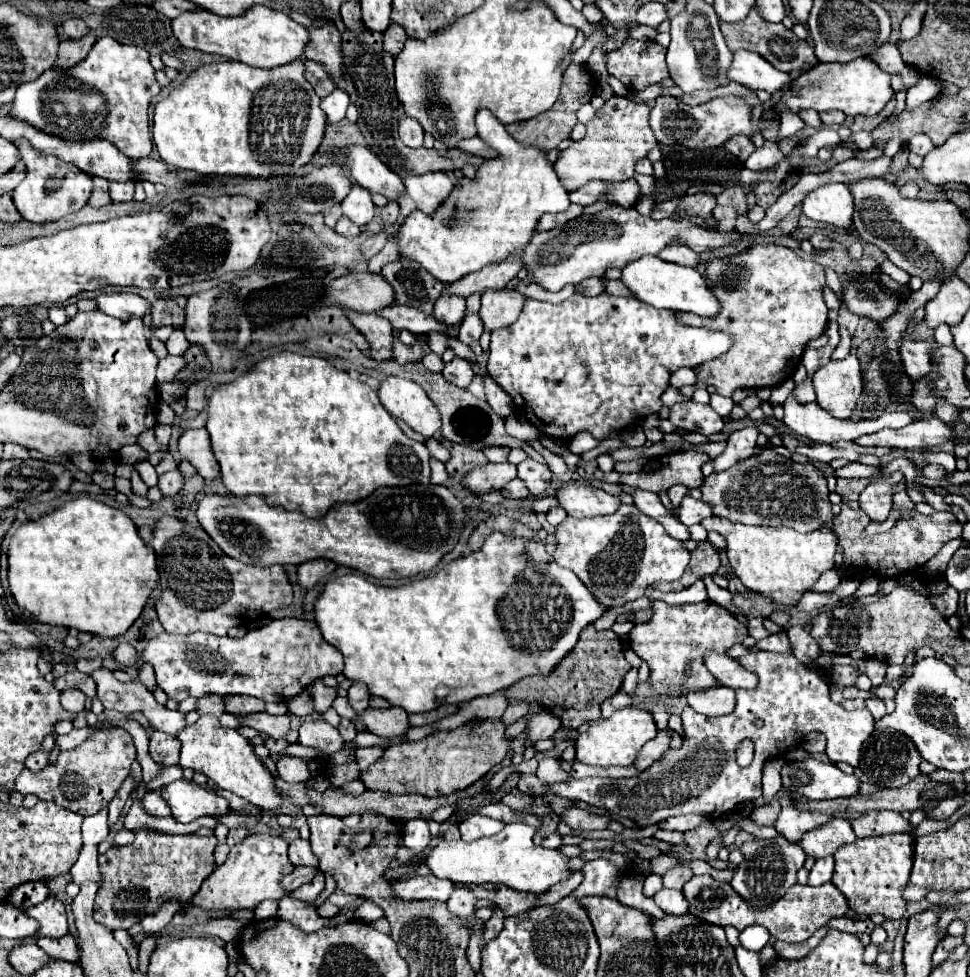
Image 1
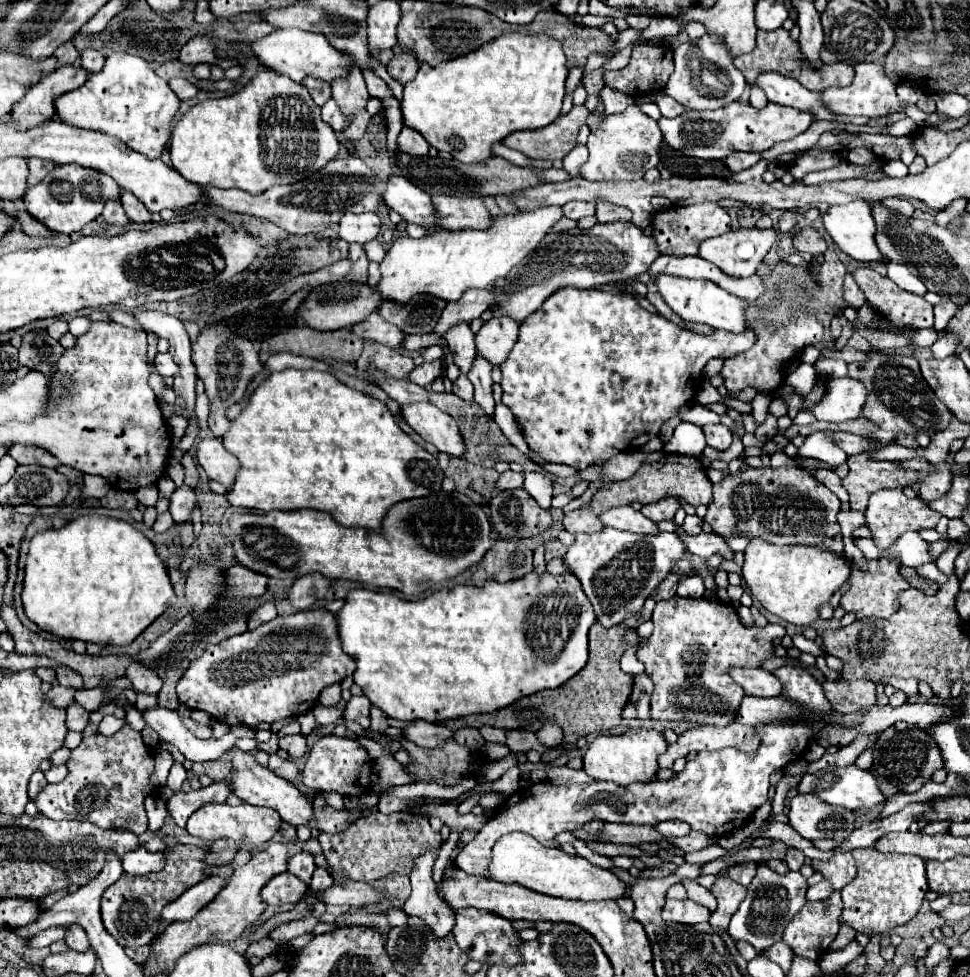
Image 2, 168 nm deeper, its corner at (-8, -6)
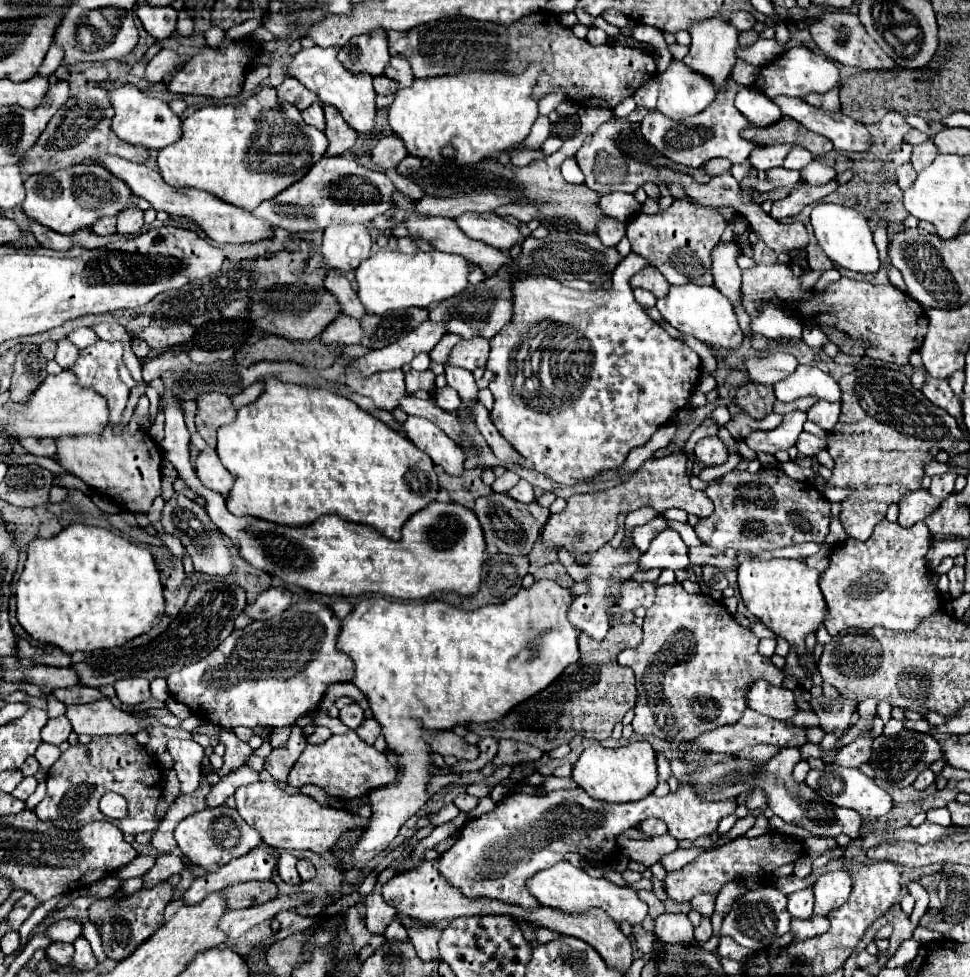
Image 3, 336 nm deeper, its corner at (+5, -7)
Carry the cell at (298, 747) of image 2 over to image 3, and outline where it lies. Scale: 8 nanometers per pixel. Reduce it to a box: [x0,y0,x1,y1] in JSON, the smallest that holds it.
[264,726,306,784]

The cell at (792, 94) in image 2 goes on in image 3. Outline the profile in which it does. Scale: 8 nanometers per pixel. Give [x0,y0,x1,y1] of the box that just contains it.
[774,96,872,152]

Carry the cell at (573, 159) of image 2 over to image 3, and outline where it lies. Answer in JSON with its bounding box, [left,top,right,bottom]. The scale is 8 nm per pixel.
[562,158,584,184]

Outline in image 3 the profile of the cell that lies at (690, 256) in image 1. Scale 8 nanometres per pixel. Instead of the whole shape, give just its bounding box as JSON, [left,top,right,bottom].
[630,266,670,298]

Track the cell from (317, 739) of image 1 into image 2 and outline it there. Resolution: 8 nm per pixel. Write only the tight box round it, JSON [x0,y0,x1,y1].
[301,733,371,797]

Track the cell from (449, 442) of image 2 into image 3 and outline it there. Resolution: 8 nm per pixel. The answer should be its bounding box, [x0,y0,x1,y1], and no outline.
[404,416,466,476]

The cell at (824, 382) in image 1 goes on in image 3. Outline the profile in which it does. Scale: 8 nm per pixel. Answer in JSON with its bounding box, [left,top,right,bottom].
[808,400,840,432]

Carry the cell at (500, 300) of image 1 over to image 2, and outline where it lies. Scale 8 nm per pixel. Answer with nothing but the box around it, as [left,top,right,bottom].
[475,317,521,365]

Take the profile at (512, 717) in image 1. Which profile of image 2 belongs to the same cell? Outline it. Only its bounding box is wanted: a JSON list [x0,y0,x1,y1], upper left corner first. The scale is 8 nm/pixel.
[507,731,545,753]

